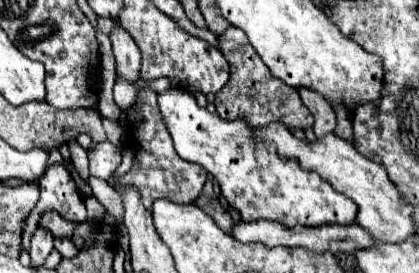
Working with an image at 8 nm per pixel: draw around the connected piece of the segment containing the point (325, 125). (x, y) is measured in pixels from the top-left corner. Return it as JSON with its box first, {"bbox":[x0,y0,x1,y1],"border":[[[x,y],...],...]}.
{"bbox":[298,89,336,137],"border":[[[298,89],[298,93],[300,93],[302,103],[314,115],[314,133],[316,133],[316,137],[322,137],[322,135],[334,131],[336,113],[334,113],[332,105],[320,93],[314,93],[312,89]]]}

